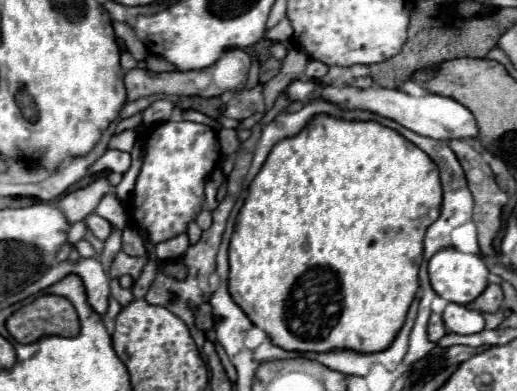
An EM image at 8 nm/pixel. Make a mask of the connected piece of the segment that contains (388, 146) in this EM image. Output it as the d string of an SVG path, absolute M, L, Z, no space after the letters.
M315 116L303 132L293 138L281 140L269 152L261 172L249 186L247 200L235 220L235 232L229 242L229 294L235 304L249 316L249 320L267 332L271 342L283 350L295 352L331 352L331 350L355 350L373 354L387 350L395 340L397 332L405 324L407 310L419 288L417 272L423 262L423 236L429 224L439 218L441 210L441 182L435 162L419 150L415 144L405 140L395 130L377 122L347 122L331 116Z

